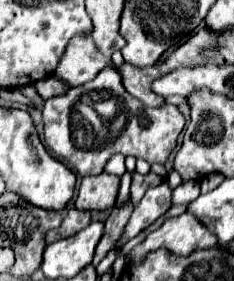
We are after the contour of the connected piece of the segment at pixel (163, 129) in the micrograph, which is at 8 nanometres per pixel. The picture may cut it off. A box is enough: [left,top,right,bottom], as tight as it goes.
[41,66,184,176]

